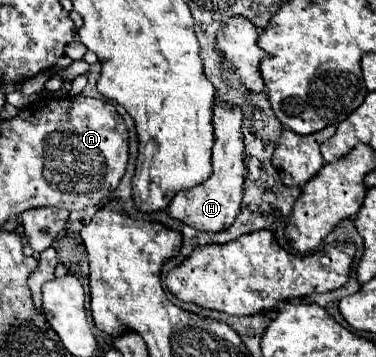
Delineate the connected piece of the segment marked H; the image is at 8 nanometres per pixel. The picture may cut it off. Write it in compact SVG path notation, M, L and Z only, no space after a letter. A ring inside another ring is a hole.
M216 100L214 106L214 148L212 148L212 176L200 184L198 188L182 190L174 196L174 200L168 206L170 218L176 218L198 232L220 232L232 226L234 218L240 212L240 200L242 200L242 186L244 186L244 144L242 144L242 112L238 108L226 108L224 102Z

